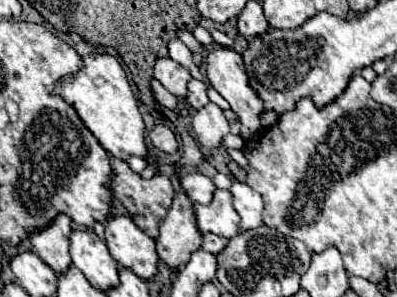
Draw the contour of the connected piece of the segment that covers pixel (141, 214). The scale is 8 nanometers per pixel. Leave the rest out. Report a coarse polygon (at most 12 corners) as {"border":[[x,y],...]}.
{"border":[[108,152],[108,190],[152,238],[176,198],[170,178],[142,178]]}

